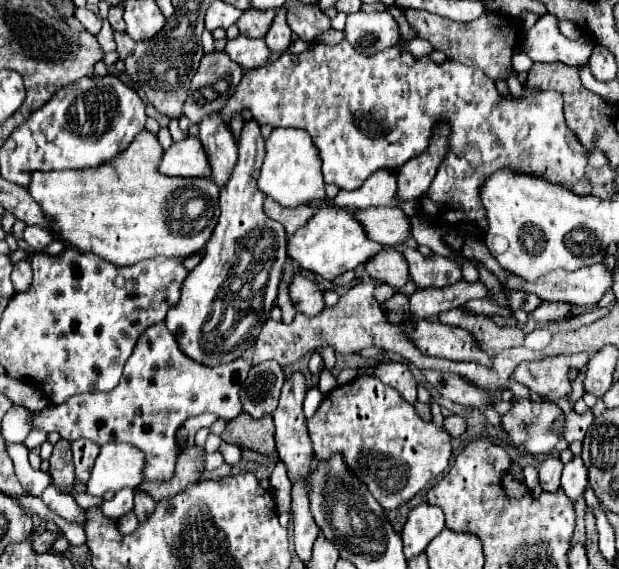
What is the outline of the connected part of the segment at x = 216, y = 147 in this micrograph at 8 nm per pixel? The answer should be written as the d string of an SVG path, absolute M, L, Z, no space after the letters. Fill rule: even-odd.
M214 114L206 116L198 124L198 136L200 136L204 152L208 156L210 168L212 168L210 180L216 186L224 188L238 162L236 140L234 140L230 128L222 126L222 122L218 122L218 118L214 118Z

